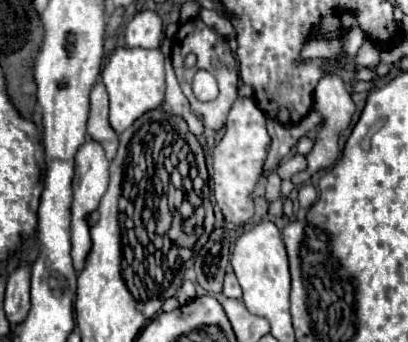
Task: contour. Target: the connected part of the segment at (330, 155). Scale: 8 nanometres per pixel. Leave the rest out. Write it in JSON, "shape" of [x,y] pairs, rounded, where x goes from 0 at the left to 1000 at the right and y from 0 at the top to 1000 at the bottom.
{"shape":[[[804,208],[779,237],[779,249],[770,260],[770,325],[784,330],[789,354],[784,354],[784,377],[779,377],[779,389],[770,401],[770,430],[750,453],[750,471],[755,471],[755,488],[745,500],[750,518],[765,518],[775,500],[819,482],[819,471],[828,459],[833,389],[853,371],[853,360],[863,348],[863,330],[868,330],[868,295],[863,295],[863,284],[858,284],[858,272],[853,272],[853,260],[848,260],[848,249],[843,249],[828,208]]]}

